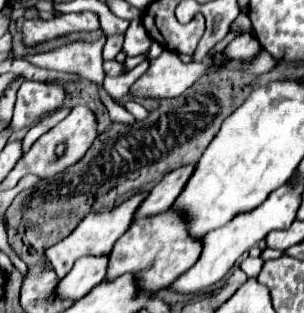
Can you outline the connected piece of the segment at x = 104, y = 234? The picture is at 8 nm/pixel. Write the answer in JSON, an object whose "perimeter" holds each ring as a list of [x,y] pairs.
{"perimeter":[[[137,194],[129,200],[125,200],[123,204],[119,204],[117,208],[109,210],[109,212],[101,212],[101,214],[89,214],[65,240],[57,242],[55,246],[45,250],[45,260],[47,264],[51,264],[51,268],[57,272],[57,278],[69,274],[69,270],[73,268],[77,258],[83,256],[107,256],[113,248],[113,244],[123,236],[123,232],[131,226],[133,222],[133,212],[137,210],[137,206],[143,202],[145,194]]]}

